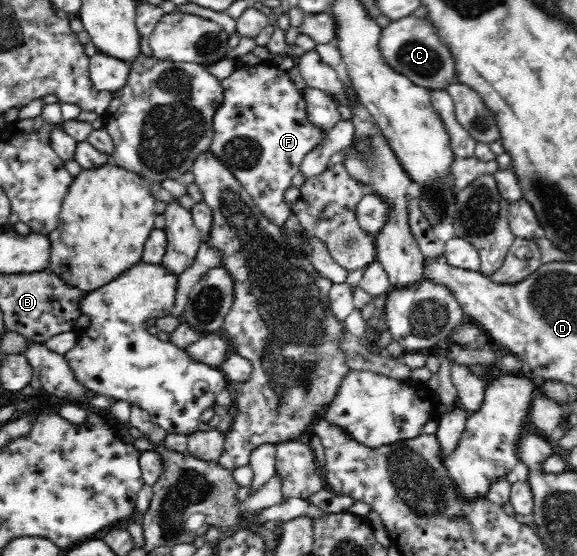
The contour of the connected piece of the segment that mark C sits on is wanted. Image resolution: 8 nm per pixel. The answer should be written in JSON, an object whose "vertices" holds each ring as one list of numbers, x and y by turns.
{"vertices":[[408,17,390,22,378,38,381,58,394,72,404,75,414,85,428,90,446,89,455,80,454,64,447,47,439,40,427,18]]}

